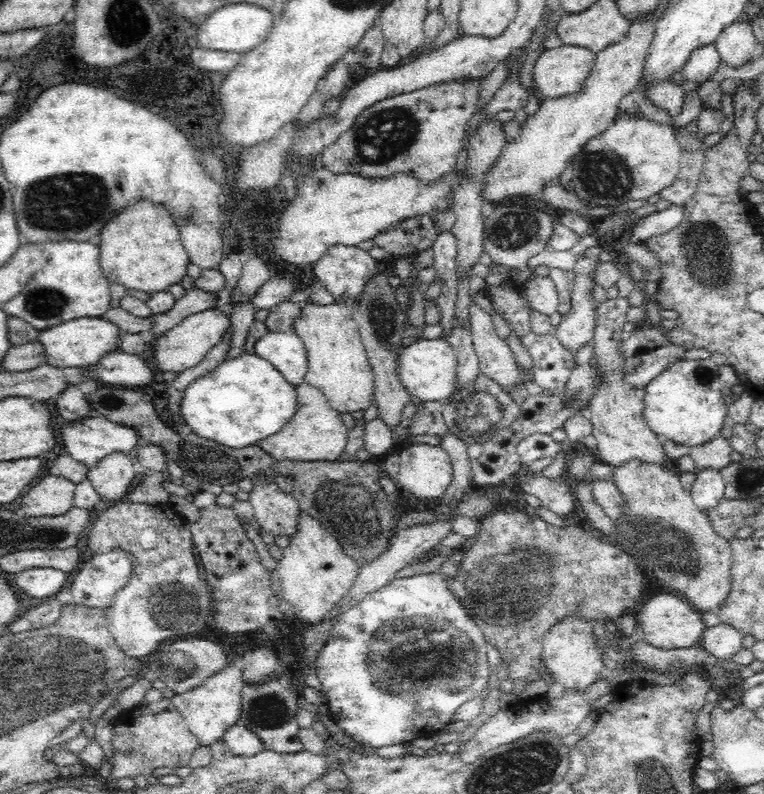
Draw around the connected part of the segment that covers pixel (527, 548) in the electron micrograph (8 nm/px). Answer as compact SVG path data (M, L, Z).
M510 503L506 508L494 509L488 515L480 519L481 526L478 535L469 543L465 557L458 563L457 577L447 577L448 589L452 590L460 603L466 608L466 613L478 624L482 630L485 640L489 645L494 646L499 652L502 660L508 665L508 679L512 681L523 680L527 684L540 680L544 675L543 650L544 636L552 626L562 622L568 616L584 616L587 619L606 620L616 622L618 618L633 610L636 602L642 598L642 584L644 584L644 574L640 572L638 564L632 556L624 552L620 545L613 546L607 541L602 541L594 537L588 530L585 530L580 524L566 525L559 528L542 520L541 517L533 517L525 507L520 503Z

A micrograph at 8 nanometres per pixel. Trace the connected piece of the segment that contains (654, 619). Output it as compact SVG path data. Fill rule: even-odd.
M668 590L668 592L660 592L652 596L642 606L638 618L641 620L641 627L646 635L645 642L656 648L670 650L699 646L704 630L707 628L702 617L702 614L688 601L682 599L682 596Z

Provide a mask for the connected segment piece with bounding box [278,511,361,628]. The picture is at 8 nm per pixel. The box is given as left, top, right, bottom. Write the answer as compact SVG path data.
M300 511L297 520L297 531L289 538L289 544L283 549L282 558L278 562L278 572L281 577L282 595L292 606L293 615L305 623L306 628L316 626L322 618L340 602L344 595L354 586L361 565L344 553L336 535L320 523L320 519L310 517L310 514Z

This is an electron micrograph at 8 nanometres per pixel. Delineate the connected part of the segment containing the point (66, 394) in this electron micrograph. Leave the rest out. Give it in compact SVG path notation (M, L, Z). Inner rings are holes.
M79 385L67 386L63 393L54 398L52 404L56 412L66 421L77 421L97 415Z

